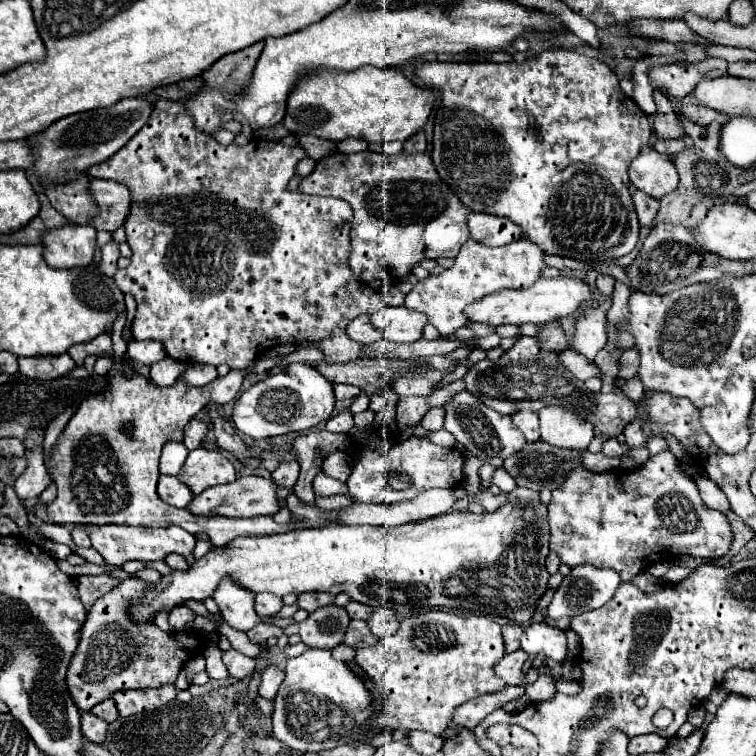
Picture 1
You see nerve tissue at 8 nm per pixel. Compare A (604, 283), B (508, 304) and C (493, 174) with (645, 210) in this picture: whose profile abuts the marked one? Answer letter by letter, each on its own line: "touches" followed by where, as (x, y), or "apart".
A: apart
B: apart
C: touches (635, 210)

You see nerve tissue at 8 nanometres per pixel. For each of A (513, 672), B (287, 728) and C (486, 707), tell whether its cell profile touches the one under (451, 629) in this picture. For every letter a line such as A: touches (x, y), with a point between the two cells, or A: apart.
A: touches (495, 672)
B: touches (377, 730)
C: touches (468, 701)

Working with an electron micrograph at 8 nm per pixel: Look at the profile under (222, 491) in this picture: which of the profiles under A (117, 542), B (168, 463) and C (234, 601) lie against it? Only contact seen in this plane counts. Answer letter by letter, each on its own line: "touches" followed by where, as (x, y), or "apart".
A: apart
B: apart
C: apart

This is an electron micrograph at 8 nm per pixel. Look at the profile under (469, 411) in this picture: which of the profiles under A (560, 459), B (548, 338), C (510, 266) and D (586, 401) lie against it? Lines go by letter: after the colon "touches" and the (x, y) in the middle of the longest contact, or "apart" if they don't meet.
A: touches (513, 453)
B: apart
C: apart
D: touches (485, 404)

